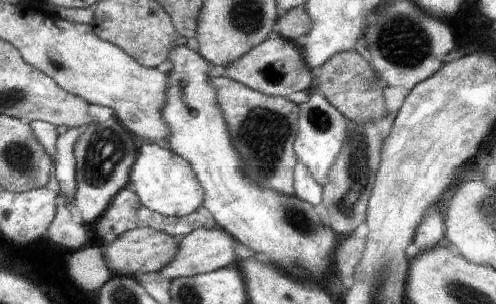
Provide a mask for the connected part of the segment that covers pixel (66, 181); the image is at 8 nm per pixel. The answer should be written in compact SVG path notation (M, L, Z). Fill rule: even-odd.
M68 127L64 134L58 136L56 140L56 156L54 156L54 168L56 168L56 182L60 188L62 198L70 202L74 198L75 184L75 156L74 146L78 142L80 128Z

